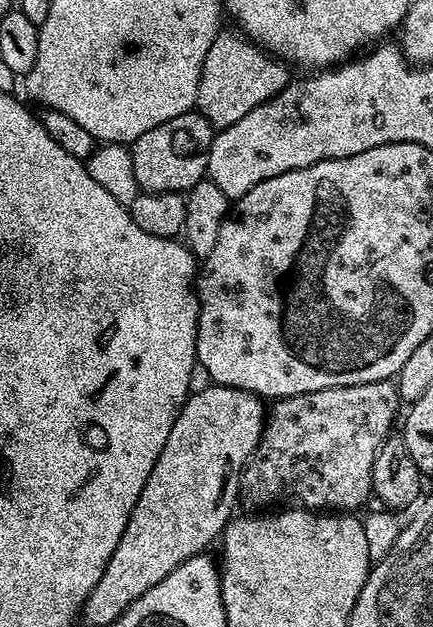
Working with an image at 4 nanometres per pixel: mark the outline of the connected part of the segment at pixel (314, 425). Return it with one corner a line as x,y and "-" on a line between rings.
391,380
375,381
374,383
362,383
361,385
343,385
342,387
330,387
322,391
314,391
313,393
303,393
302,395
294,395
293,397
282,397
275,402
276,405
271,406
270,412
266,417
266,424
264,426
264,433
260,436
258,447
253,451
251,459
248,464
244,466
244,472
240,478
240,496
239,500
244,501
249,505
249,510
264,511
272,505
275,501
284,501
280,503
296,503
299,502
305,509
313,511
360,511
368,499
373,496
371,471
374,470
375,457
379,453
379,449
384,445
384,442
389,439
393,432
392,424
397,424
398,413
396,417
396,408
402,405
397,386

